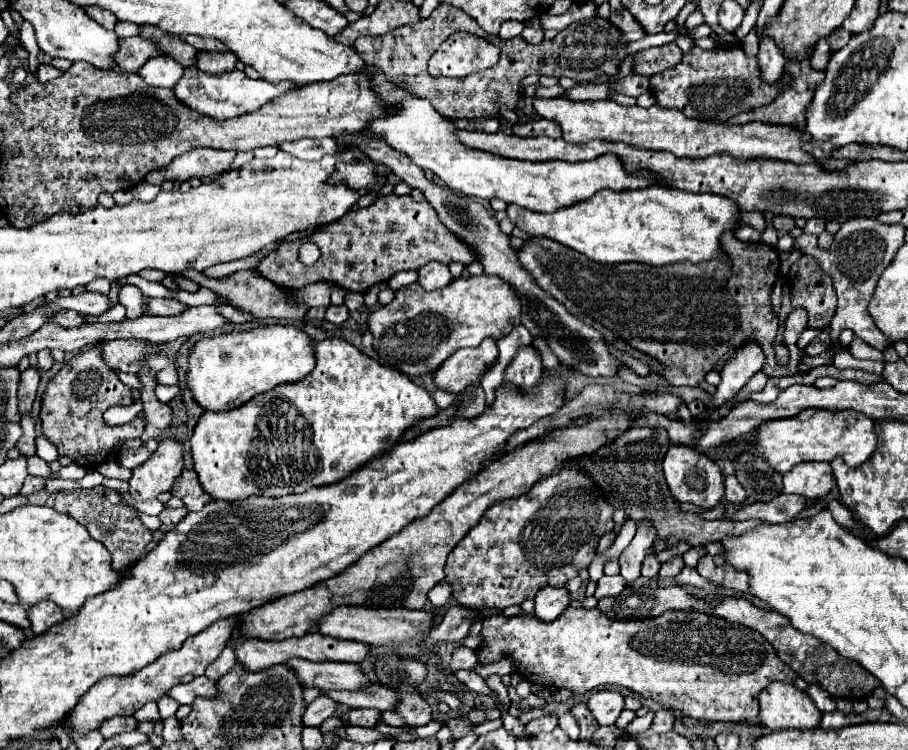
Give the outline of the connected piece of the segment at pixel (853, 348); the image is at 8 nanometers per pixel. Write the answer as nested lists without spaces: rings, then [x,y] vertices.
[[[855,337],[849,345],[850,353],[857,359],[871,359],[885,363],[883,352],[868,345],[859,337]]]

